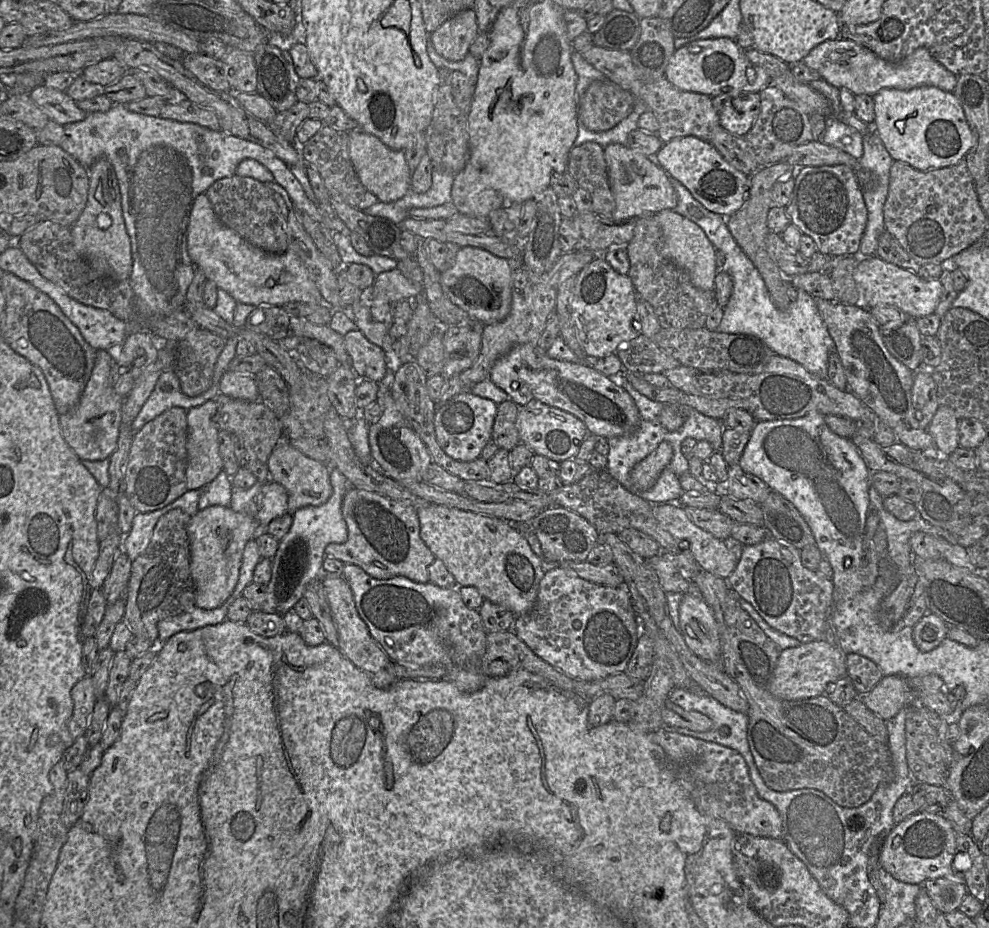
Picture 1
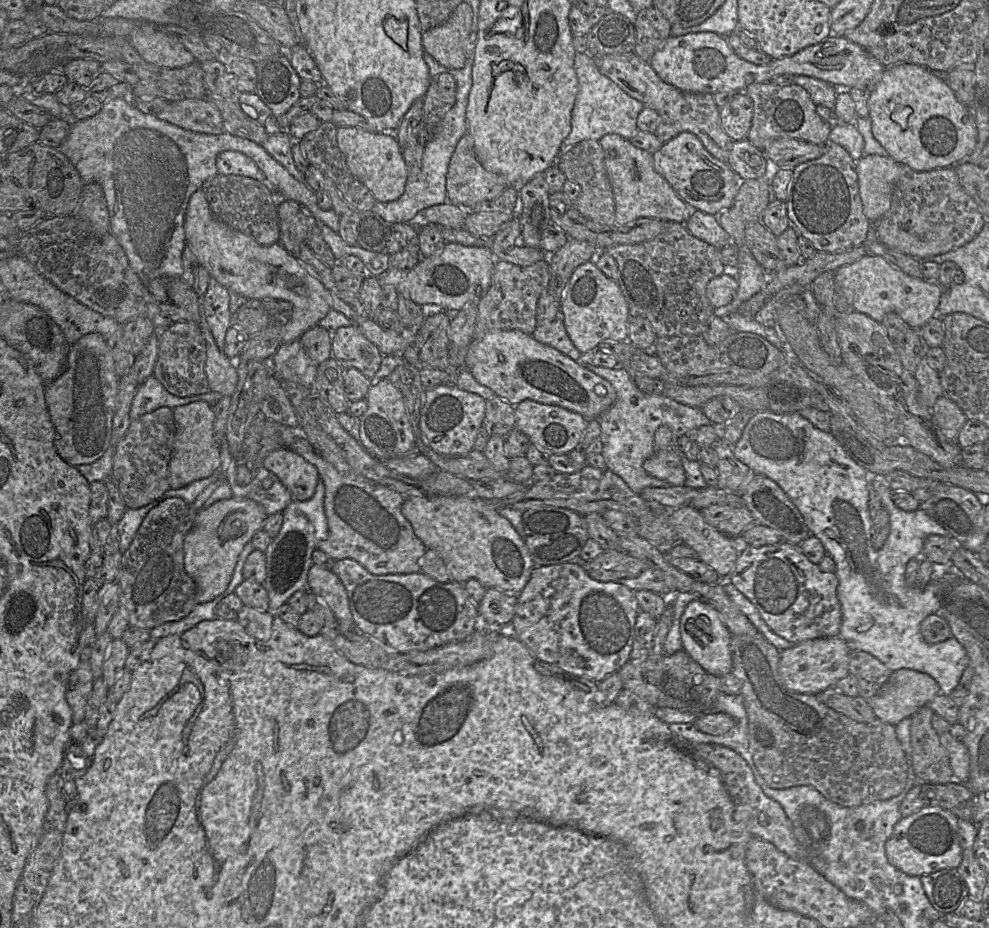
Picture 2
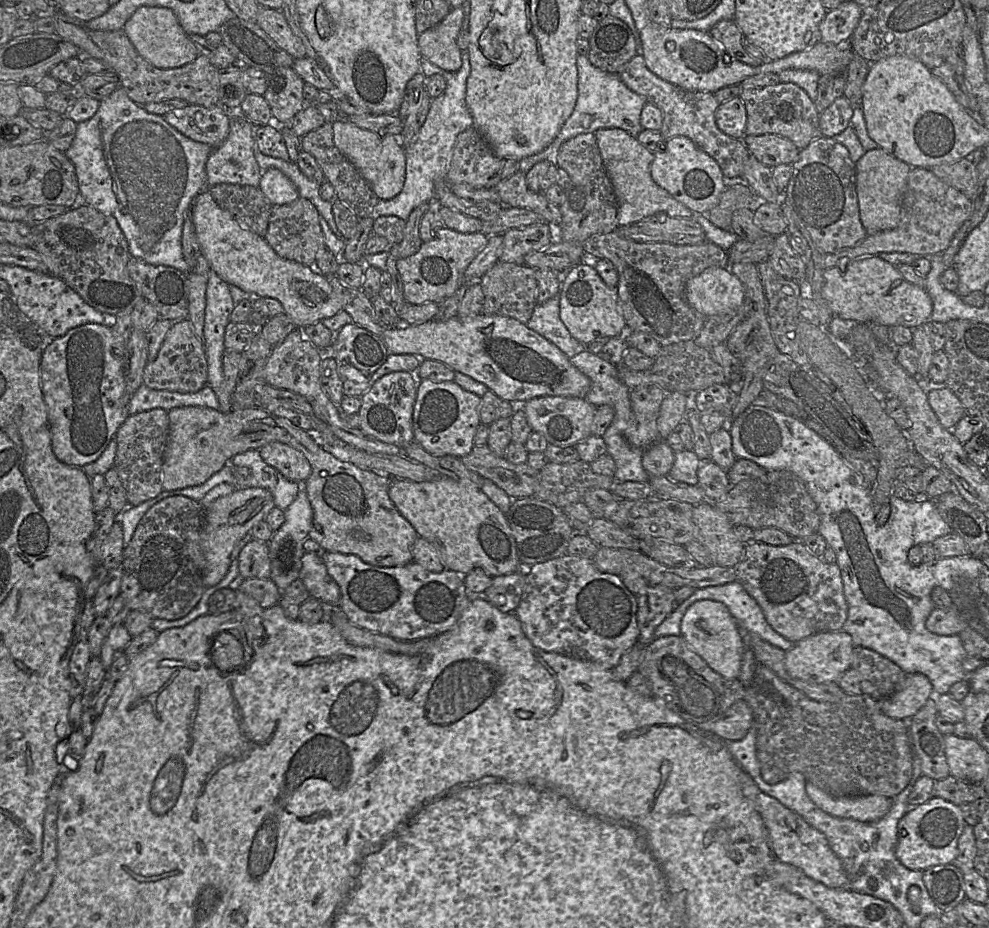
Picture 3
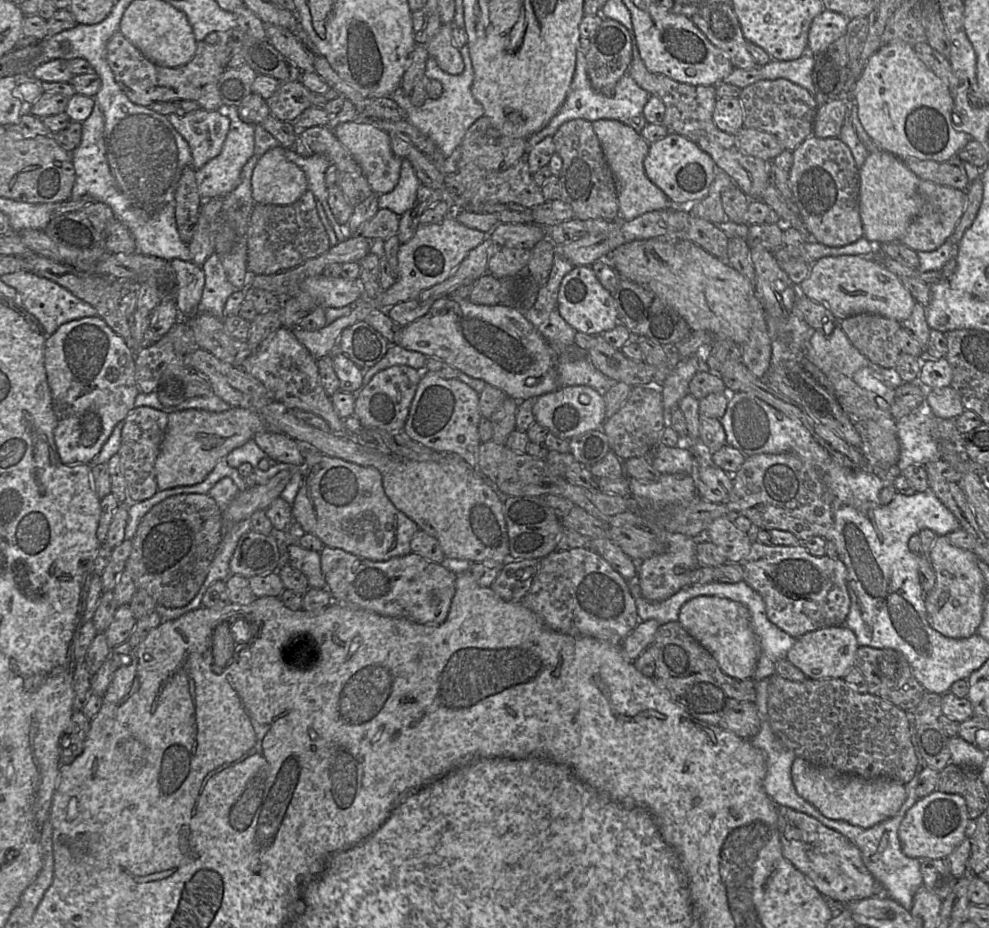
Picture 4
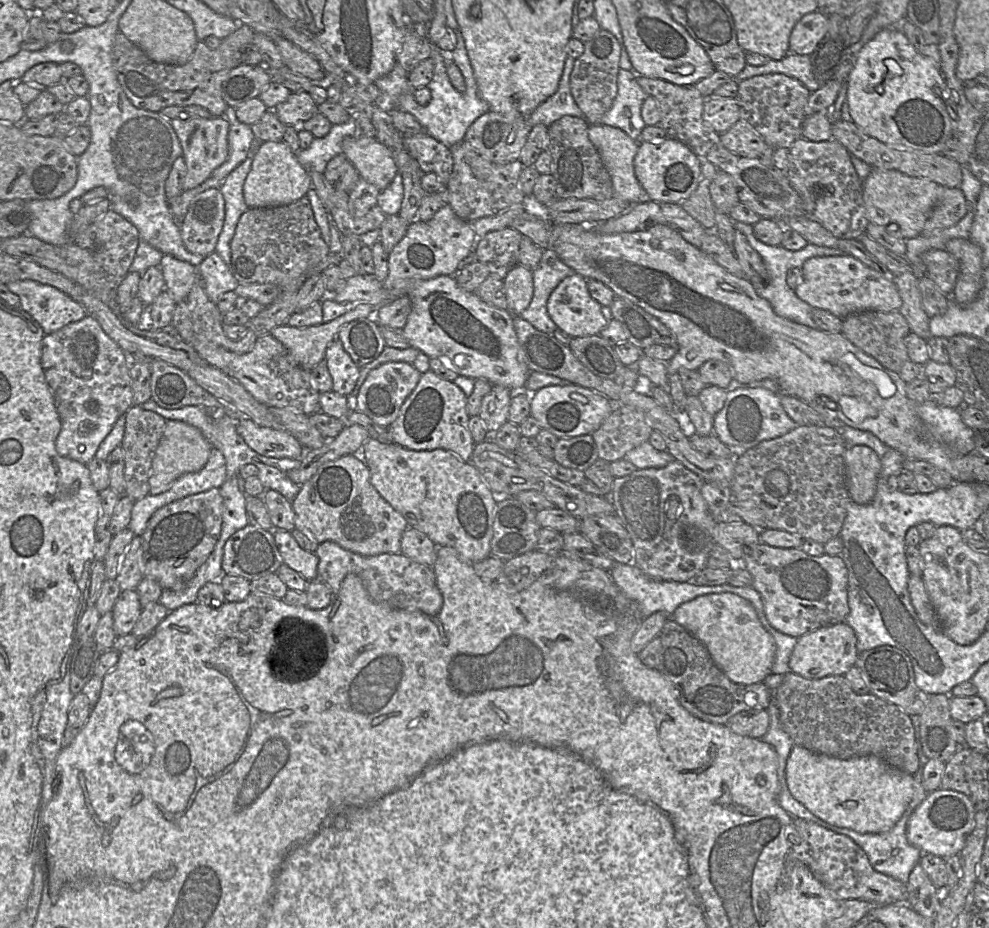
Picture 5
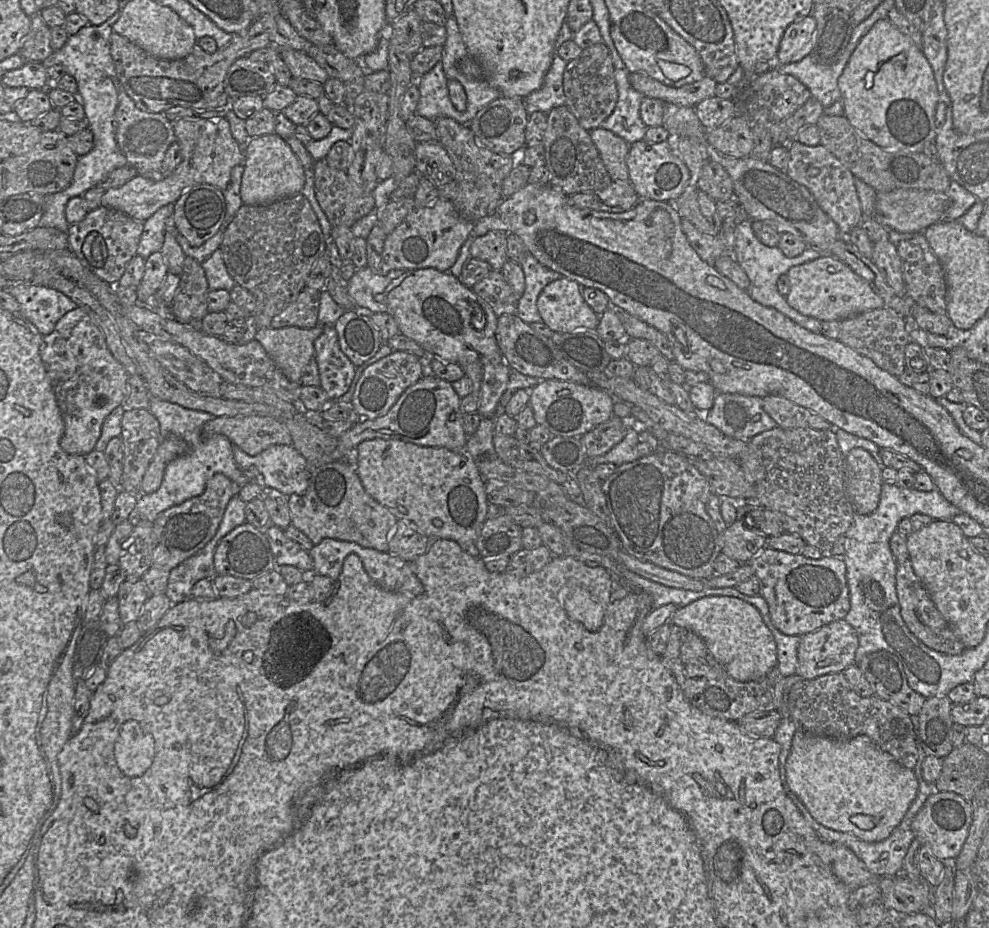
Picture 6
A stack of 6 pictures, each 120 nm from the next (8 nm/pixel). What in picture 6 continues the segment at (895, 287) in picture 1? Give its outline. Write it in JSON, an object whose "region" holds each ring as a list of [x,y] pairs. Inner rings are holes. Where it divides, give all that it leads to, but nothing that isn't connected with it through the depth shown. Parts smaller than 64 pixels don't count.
{"region":[[[822,256],[801,265],[793,266],[786,273],[790,282],[787,303],[799,313],[819,321],[843,321],[853,315],[884,308],[884,300],[865,279],[833,256]]]}

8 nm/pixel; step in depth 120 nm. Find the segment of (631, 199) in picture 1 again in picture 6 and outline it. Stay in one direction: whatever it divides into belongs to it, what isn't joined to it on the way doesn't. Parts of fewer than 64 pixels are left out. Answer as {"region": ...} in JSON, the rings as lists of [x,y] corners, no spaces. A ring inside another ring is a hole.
{"region":[[[601,126],[592,129],[590,136],[612,181],[628,181],[626,157],[630,145],[621,137]]]}

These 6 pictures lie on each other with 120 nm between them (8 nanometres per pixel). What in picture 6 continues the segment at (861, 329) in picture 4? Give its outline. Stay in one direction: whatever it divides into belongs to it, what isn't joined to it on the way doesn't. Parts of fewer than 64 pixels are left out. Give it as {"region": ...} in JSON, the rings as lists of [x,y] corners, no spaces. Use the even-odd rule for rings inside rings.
{"region":[[[878,308],[853,315],[841,323],[839,340],[857,353],[870,358],[879,368],[899,377],[906,369],[905,348],[910,342],[908,320],[891,308]]]}

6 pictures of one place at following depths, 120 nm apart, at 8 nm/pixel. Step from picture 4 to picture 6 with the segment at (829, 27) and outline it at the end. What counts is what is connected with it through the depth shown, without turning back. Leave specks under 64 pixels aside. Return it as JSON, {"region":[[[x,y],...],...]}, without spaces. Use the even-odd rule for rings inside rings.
{"region":[[[806,16],[786,29],[776,56],[776,63],[790,64],[801,61],[809,55],[815,45],[816,21]]]}

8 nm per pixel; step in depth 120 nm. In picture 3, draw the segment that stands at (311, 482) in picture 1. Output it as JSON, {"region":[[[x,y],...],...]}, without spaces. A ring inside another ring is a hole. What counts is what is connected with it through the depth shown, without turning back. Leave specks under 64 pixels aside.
{"region":[[[270,442],[259,449],[262,459],[288,480],[303,483],[311,474],[311,466],[302,452],[281,442]]]}

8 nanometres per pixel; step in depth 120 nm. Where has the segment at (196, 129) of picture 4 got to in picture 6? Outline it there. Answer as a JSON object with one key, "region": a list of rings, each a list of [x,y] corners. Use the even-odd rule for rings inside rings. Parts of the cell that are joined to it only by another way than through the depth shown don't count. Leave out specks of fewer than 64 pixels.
{"region":[[[182,118],[173,122],[173,129],[182,147],[182,161],[173,173],[159,181],[136,175],[123,186],[104,191],[101,206],[145,221],[160,208],[174,204],[185,190],[196,184],[211,184],[223,191],[226,190],[232,170],[244,161],[244,152],[232,136],[227,119]]]}

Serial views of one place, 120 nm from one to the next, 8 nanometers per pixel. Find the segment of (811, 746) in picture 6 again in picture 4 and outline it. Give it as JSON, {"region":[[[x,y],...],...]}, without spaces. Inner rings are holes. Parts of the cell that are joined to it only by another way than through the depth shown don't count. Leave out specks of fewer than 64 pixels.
{"region":[[[795,757],[791,779],[798,795],[825,817],[862,828],[871,828],[893,817],[906,799],[905,784],[896,780],[843,774],[832,768],[813,765],[802,757]]]}

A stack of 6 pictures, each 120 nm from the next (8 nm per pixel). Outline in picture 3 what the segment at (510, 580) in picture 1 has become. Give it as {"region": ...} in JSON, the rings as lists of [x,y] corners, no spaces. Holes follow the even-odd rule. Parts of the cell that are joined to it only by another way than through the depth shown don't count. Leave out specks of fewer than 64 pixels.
{"region":[[[447,477],[428,482],[391,479],[388,494],[418,536],[433,545],[445,569],[465,576],[480,568],[494,578],[521,568],[505,514],[471,481]]]}

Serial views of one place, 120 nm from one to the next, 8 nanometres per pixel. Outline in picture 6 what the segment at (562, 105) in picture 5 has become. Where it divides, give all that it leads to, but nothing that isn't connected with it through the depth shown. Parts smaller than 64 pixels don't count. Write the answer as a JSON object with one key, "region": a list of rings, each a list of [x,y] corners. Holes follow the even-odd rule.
{"region":[[[558,54],[554,56],[542,86],[523,98],[528,115],[537,111],[547,114],[551,109],[566,104],[563,81],[567,64],[568,61]]]}

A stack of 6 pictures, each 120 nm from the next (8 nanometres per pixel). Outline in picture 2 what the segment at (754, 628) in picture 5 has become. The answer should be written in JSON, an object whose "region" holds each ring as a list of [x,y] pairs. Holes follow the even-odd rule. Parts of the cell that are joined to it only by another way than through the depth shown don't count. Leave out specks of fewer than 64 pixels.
{"region":[[[703,600],[691,601],[680,619],[680,635],[683,650],[708,673],[724,676],[732,671],[730,641],[732,634],[723,622],[719,612]]]}

